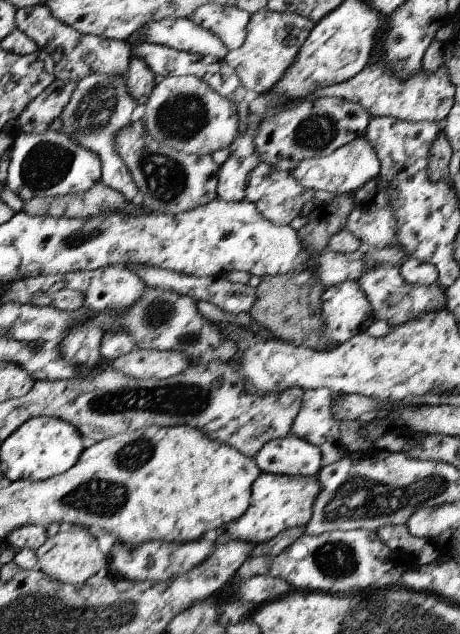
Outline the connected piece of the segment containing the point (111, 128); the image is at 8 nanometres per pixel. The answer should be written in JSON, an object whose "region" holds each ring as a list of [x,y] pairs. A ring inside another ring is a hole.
{"region":[[[93,72],[77,82],[70,101],[61,113],[62,127],[59,131],[68,134],[79,145],[97,153],[102,166],[101,182],[124,194],[127,201],[139,199],[140,192],[125,162],[114,146],[114,138],[124,126],[131,124],[131,114],[137,106],[135,99],[128,93],[126,75],[110,77],[105,73]]]}

